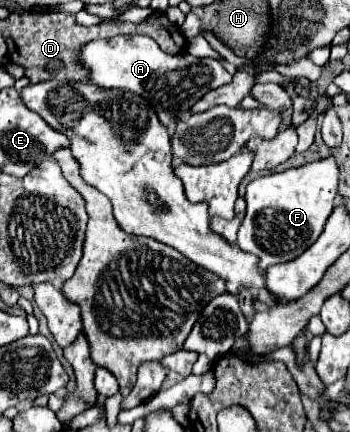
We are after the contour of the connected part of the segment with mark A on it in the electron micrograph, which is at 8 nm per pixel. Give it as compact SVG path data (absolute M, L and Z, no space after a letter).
M117 35L107 41L91 41L81 49L81 61L91 69L91 83L99 87L129 89L149 101L163 125L199 101L207 91L231 83L231 75L217 59L199 59L189 53L169 55L147 35Z

